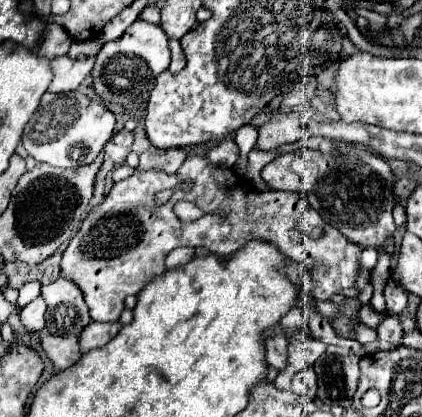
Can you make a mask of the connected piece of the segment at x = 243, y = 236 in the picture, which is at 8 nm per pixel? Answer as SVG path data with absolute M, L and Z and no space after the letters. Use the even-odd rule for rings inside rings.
M193 154L193 156L189 156L189 158L181 164L181 168L179 168L179 180L177 180L177 174L175 174L175 176L169 176L169 174L165 174L165 172L149 170L149 172L133 172L129 178L125 178L125 180L113 184L113 188L111 188L111 192L105 196L105 200L103 200L95 210L91 210L91 212L87 214L87 218L85 218L83 224L81 224L81 230L79 230L77 236L71 240L71 244L67 246L67 250L63 252L61 272L63 272L65 278L73 280L73 282L83 290L85 302L89 304L89 312L91 312L91 318L93 318L93 320L97 320L97 322L113 322L113 320L119 320L119 316L121 316L121 312L123 312L123 308L125 308L125 298L131 296L131 294L139 294L139 292L143 290L143 286L147 286L153 278L161 276L161 274L165 272L165 256L167 256L173 248L177 248L177 246L203 246L203 248L211 250L215 256L219 256L221 260L225 260L227 256L231 256L233 252L237 252L241 246L245 246L249 240L265 240L265 242L273 244L273 246L285 256L285 260L287 260L285 272L289 274L291 280L299 280L301 276L313 274L313 272L315 272L315 280L313 280L313 284L311 284L311 292L315 294L317 300L329 300L333 294L337 294L337 290L341 290L341 288L353 288L353 282L355 282L355 276L357 276L357 258L359 258L359 254L361 254L361 248L355 248L355 244L349 244L349 240L345 240L345 236L341 236L341 232L337 232L337 228L333 228L331 224L323 222L321 216L305 204L305 200L303 200L303 196L301 196L299 192L281 192L281 190L265 190L265 192L255 192L255 190L251 190L251 192L247 192L247 188L243 186L243 176L235 174L231 168L221 168L221 166L211 164L211 162L207 160L207 156L203 156L203 154ZM183 178L191 178L191 180L195 182L191 192L173 190L173 186L175 186L179 180L183 180ZM163 190L173 190L173 194L171 194L171 198L169 198L165 204L157 204L157 202L155 202L155 196L157 196L159 192L163 192ZM183 198L189 200L189 202L193 202L195 206L199 206L199 208L205 212L203 218L199 218L199 220L195 220L195 222L187 222L187 224L181 222L181 220L175 216L175 212L173 212L173 204L175 204L177 200L183 200ZM313 228L321 228L321 232L323 232L321 238L311 238L311 236L309 236L309 230L313 230Z

